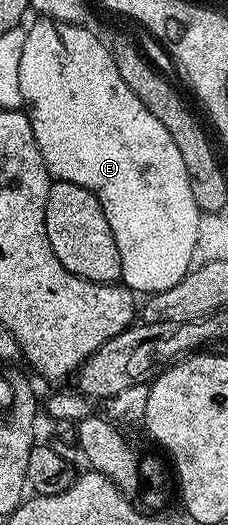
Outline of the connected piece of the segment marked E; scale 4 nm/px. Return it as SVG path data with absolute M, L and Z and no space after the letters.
M45 17L37 21L28 27L24 53L20 53L20 93L44 165L55 180L83 186L95 195L120 251L120 279L125 286L135 293L172 289L172 285L190 274L195 262L200 214L196 197L192 197L188 169L184 169L184 157L180 157L172 133L124 85L113 50L107 44L105 47L86 25L57 23Z

